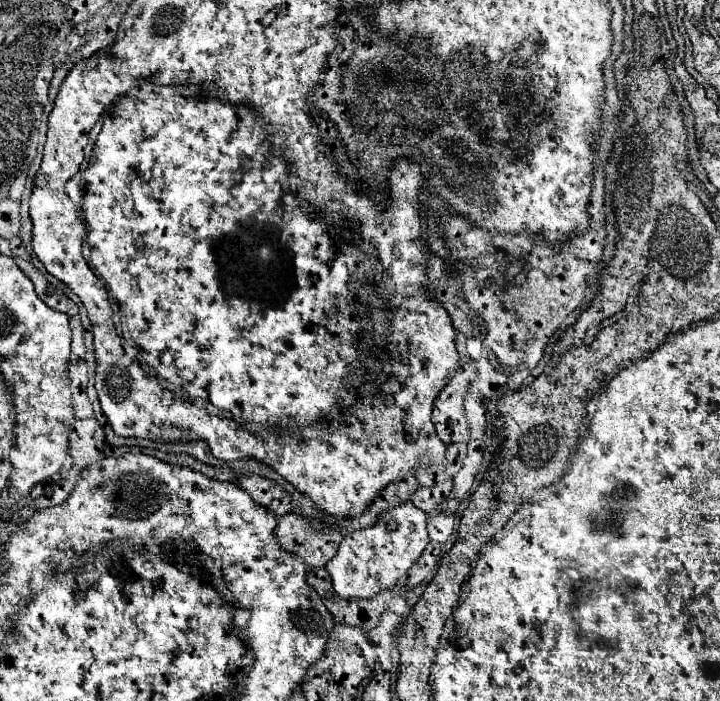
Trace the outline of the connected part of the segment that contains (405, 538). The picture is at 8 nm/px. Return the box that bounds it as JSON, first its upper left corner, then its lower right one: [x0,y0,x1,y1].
[326,500,428,598]

